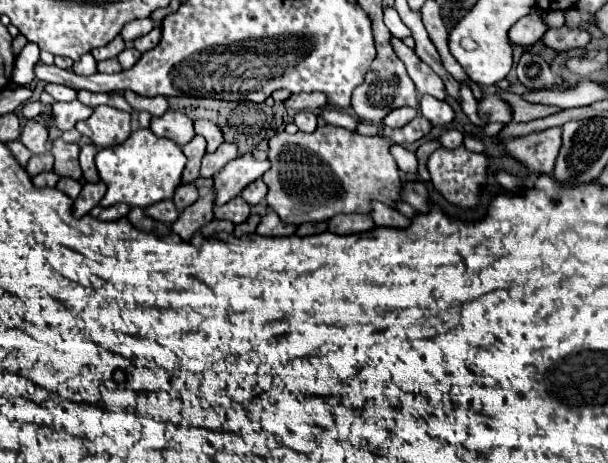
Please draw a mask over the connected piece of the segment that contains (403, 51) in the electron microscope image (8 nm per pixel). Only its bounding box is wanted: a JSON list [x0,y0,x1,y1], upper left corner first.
[393,37,447,101]

